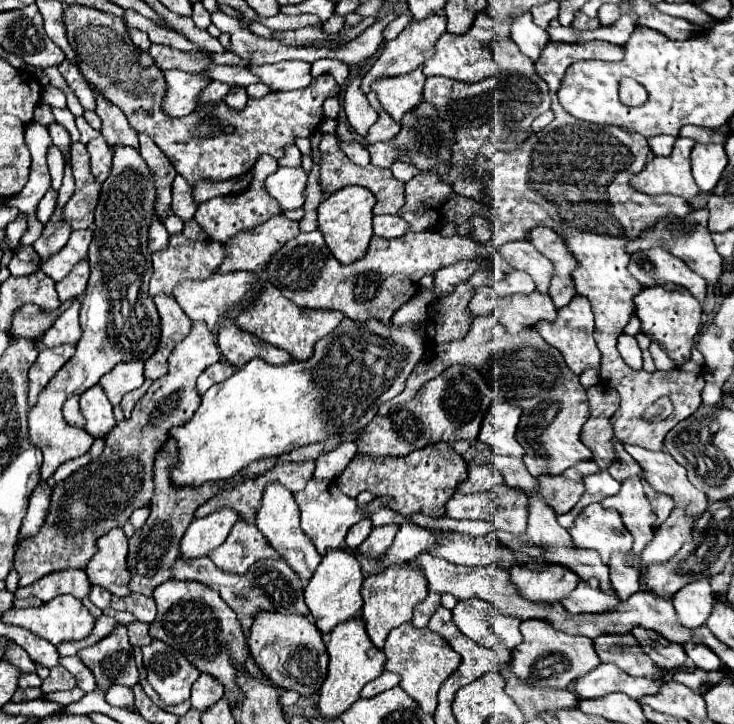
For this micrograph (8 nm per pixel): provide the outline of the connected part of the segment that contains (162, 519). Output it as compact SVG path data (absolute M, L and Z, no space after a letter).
M167 440L155 462L155 500L151 500L151 516L147 518L143 528L129 538L129 554L127 554L127 568L131 572L129 590L139 592L143 596L151 596L159 584L171 580L171 570L179 558L179 544L185 534L185 528L193 522L195 510L221 490L221 486L183 488L183 492L179 492L179 488L171 488L167 466L171 466L173 462L175 462L175 444Z

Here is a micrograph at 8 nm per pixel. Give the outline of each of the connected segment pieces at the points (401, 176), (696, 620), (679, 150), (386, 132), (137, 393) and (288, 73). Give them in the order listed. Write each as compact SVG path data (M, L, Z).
M395 162L389 170L391 170L393 176L395 176L397 180L401 180L401 182L409 182L415 174L419 174L419 170L417 170L415 166L407 166L407 164L403 164L403 162Z
M707 578L683 586L673 596L673 606L677 610L679 622L687 628L699 628L707 622L715 606L715 594Z
M677 138L671 156L651 158L639 174L631 176L629 184L643 194L651 196L673 194L691 200L693 196L699 194L699 186L691 176L691 160L689 160L693 144L695 142L689 138Z
M369 96L369 102L371 102L373 108L377 110L379 120L377 120L377 122L369 128L369 132L367 132L367 138L365 138L367 146L371 146L371 144L375 144L375 142L393 140L393 138L399 134L401 126L395 124L395 120L391 120L391 116L387 116L387 112L383 112L383 108L381 108L377 96Z
M145 380L145 384L143 384L141 388L137 388L137 390L133 390L133 392L129 392L129 394L123 396L121 408L123 408L123 414L125 414L125 416L131 416L131 410L133 410L133 406L135 406L135 402L147 392L147 388L149 388L151 384L153 384L153 380Z
M281 62L265 66L249 66L263 84L271 90L299 90L307 88L315 78L311 76L309 62Z

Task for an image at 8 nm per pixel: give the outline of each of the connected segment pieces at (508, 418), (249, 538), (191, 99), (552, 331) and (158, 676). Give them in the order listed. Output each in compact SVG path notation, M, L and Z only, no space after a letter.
M509 402L492 404L483 420L479 440L485 442L499 456L515 456L521 458L525 450L515 440L517 424L521 418L521 408Z
M239 520L227 540L209 556L221 570L231 574L247 572L247 568L261 558L279 558L279 554L269 546L265 536L255 524Z
M167 70L165 72L165 96L163 96L163 112L169 118L187 116L195 110L197 96L201 88L209 84L209 80L197 78L195 74L187 74L181 70Z
M575 296L567 304L567 308L561 308L557 312L557 318L553 322L539 322L535 324L535 330L541 334L541 338L547 344L555 346L561 352L561 356L565 358L565 364L575 374L581 374L587 368L599 368L599 348L593 338L593 312L585 296Z
M153 640L141 650L147 680L159 698L165 704L181 704L189 700L191 686L199 678L199 670L193 668L181 652L161 640Z

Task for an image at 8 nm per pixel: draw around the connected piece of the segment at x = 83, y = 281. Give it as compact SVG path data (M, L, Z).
M83 260L79 262L63 280L57 282L57 292L59 292L59 300L67 302L71 298L77 298L85 292L89 280L89 262Z

